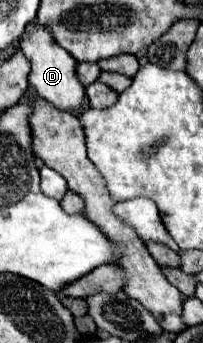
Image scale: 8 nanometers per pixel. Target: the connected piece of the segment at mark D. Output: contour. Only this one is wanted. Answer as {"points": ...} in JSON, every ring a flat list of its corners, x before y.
{"points":[[35,23,27,25,27,31,21,41,21,51,31,61,29,85,35,89,35,93,45,101,49,101,59,111,77,113,85,99,85,87,77,81,77,71,75,71,77,61,53,41,47,29,37,29]]}

